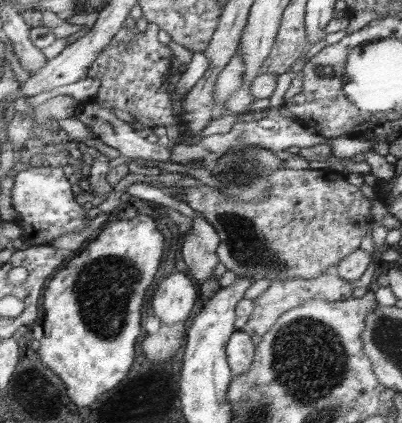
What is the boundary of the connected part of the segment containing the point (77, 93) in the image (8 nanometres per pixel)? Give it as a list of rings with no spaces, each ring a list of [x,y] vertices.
[[[84,78],[69,85],[60,85],[53,90],[44,91],[39,95],[27,98],[27,102],[32,107],[37,107],[41,103],[55,97],[70,96],[80,103],[88,103],[97,94],[101,87],[101,81],[94,78]]]

